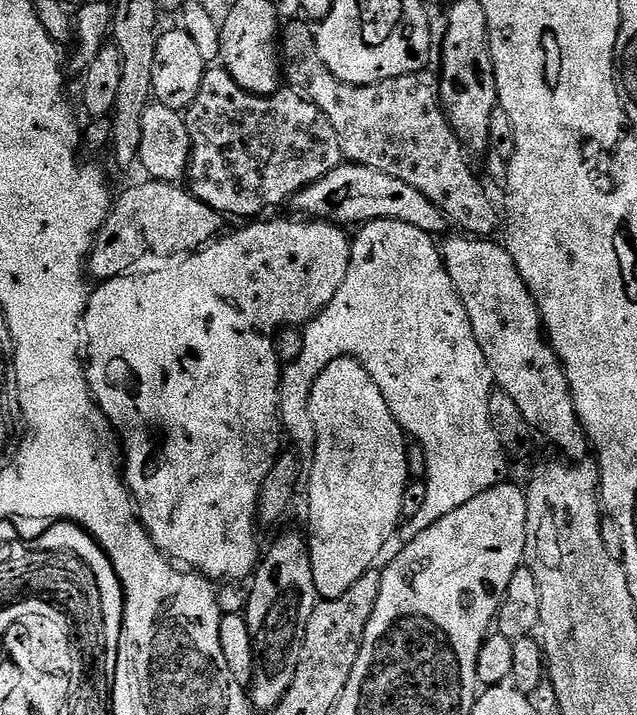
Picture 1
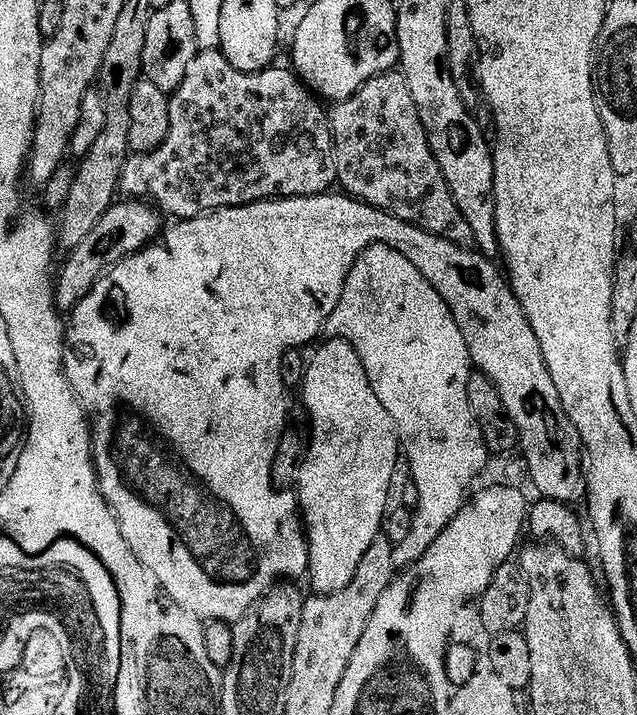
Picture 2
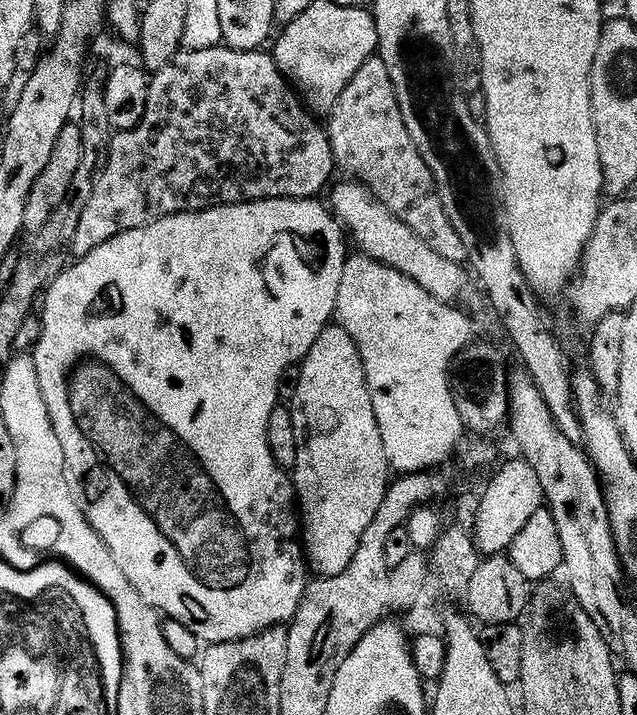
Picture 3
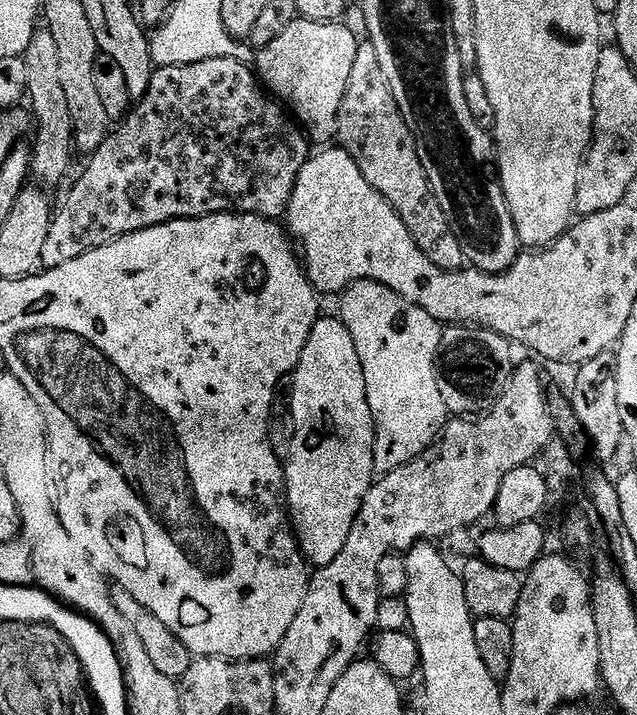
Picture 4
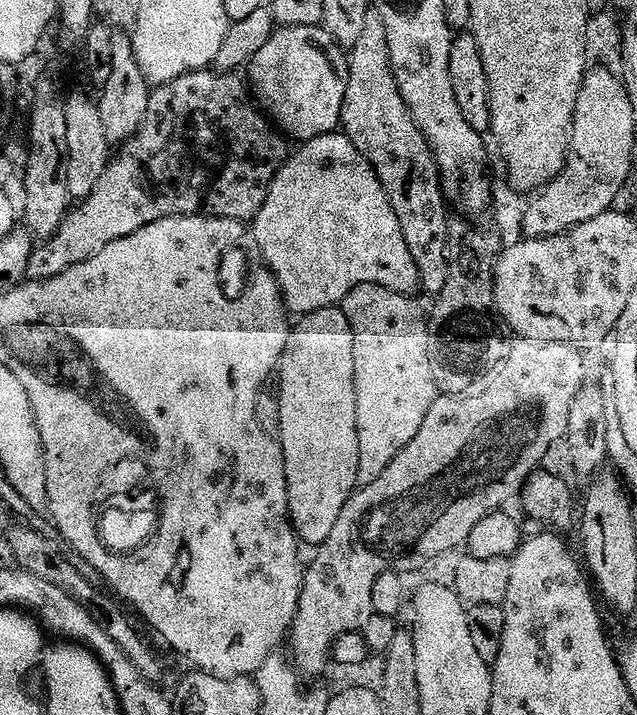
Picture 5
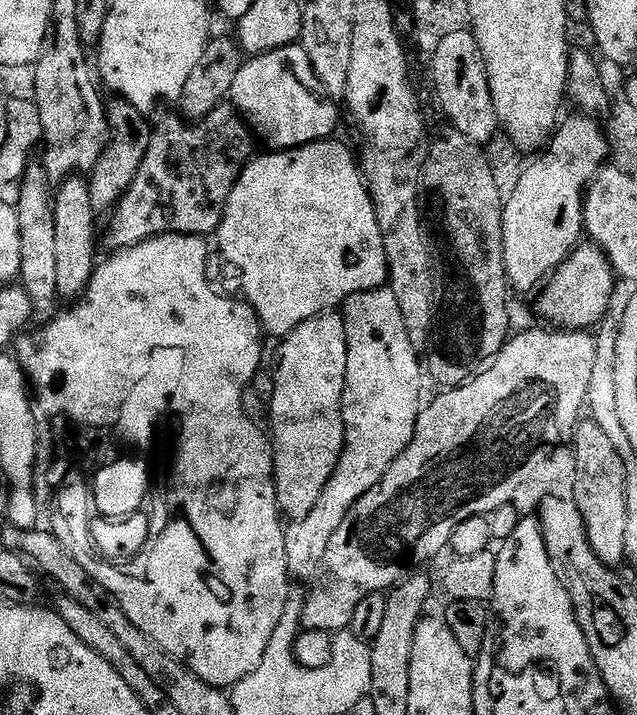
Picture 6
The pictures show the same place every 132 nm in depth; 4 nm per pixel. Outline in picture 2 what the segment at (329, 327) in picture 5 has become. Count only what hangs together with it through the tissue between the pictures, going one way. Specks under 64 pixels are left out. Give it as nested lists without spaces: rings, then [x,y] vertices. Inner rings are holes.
[[[325,339],[325,344],[308,360],[302,393],[308,420],[312,423],[312,437],[307,437],[304,461],[298,483],[298,503],[308,538],[308,570],[306,580],[312,583],[311,591],[317,596],[346,590],[358,574],[358,562],[362,562],[370,542],[381,535],[384,518],[390,511],[388,495],[393,495],[396,463],[401,463],[402,449],[396,427],[386,414],[386,406],[378,402],[374,386],[362,366],[362,358],[345,340]]]

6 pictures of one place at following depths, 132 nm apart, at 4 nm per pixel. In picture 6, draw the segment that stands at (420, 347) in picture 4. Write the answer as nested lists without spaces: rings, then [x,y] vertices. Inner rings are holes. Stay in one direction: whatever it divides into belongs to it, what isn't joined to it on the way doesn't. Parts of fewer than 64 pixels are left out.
[[[391,287],[372,288],[368,292],[356,292],[353,296],[349,296],[342,305],[342,315],[344,325],[346,326],[346,346],[348,347],[348,361],[346,362],[346,382],[344,383],[344,393],[342,394],[342,414],[344,415],[344,452],[340,455],[338,466],[334,470],[334,474],[330,478],[330,482],[325,486],[324,492],[318,498],[318,502],[311,508],[304,517],[297,519],[296,524],[285,531],[286,538],[286,554],[288,560],[289,573],[296,579],[306,578],[313,579],[318,566],[322,560],[322,556],[328,549],[330,538],[334,538],[334,530],[338,530],[338,526],[342,526],[342,522],[346,518],[346,514],[358,502],[358,498],[362,498],[373,488],[379,480],[386,474],[386,470],[396,459],[403,454],[406,446],[414,438],[414,430],[416,429],[416,419],[421,414],[422,403],[420,404],[420,372],[422,376],[422,364],[416,361],[417,345],[410,342],[410,334],[406,334],[406,322],[402,322],[402,309],[398,307],[398,298],[394,298]]]

